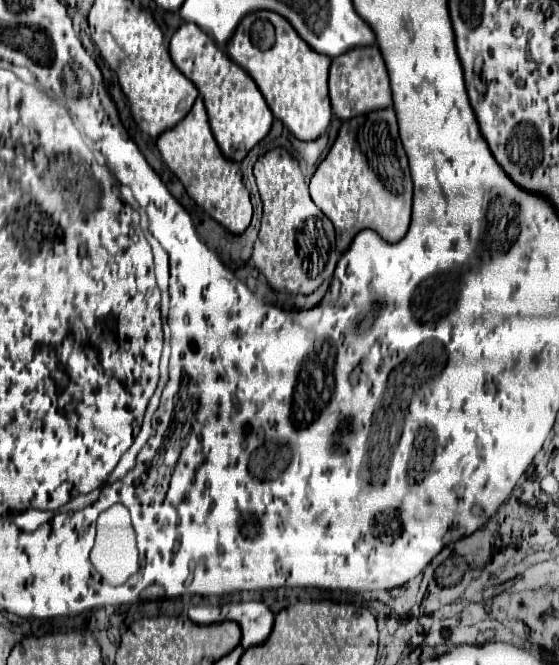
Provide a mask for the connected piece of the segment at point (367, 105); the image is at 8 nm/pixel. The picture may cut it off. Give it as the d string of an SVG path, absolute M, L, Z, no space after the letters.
M378 45L370 47L354 47L346 51L340 57L332 59L330 65L330 101L332 101L332 113L346 121L356 115L362 115L364 111L376 111L392 105L392 93L388 83L386 65L382 63L382 55L378 51Z

